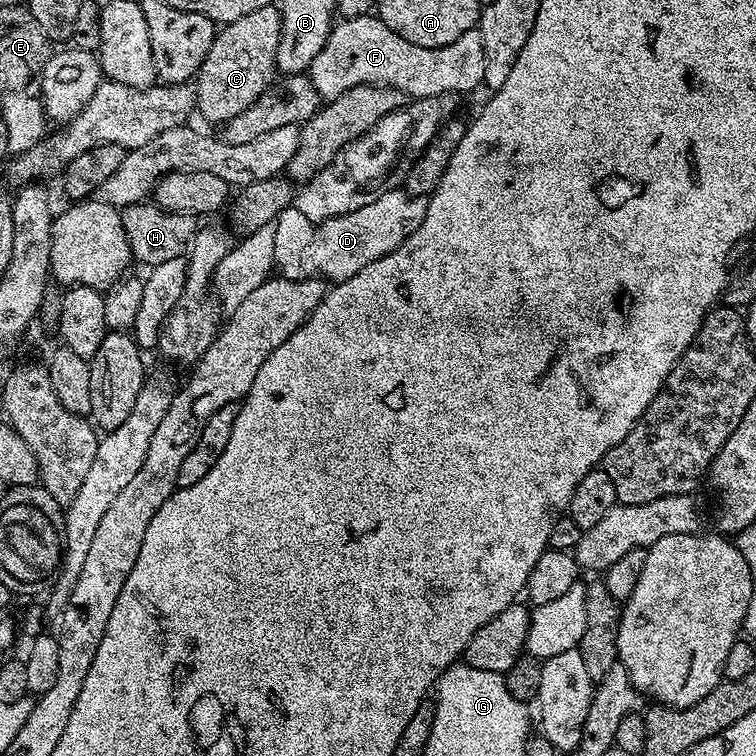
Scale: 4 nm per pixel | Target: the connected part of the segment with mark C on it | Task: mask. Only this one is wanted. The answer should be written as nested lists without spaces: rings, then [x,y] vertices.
[[[275,3],[223,25],[210,46],[210,54],[206,54],[194,77],[198,116],[200,112],[202,119],[222,126],[234,118],[234,114],[242,114],[246,106],[252,106],[277,75],[276,55],[281,34],[282,18]]]

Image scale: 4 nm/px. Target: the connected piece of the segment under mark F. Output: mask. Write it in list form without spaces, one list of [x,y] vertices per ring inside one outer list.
[[[379,15],[349,16],[333,23],[330,38],[326,38],[326,46],[318,58],[314,58],[310,69],[310,79],[314,90],[318,90],[321,101],[327,102],[338,98],[346,90],[363,84],[385,84],[391,88],[402,90],[405,97],[421,100],[427,96],[446,96],[449,94],[461,94],[460,92],[472,92],[484,83],[484,43],[479,27],[471,28],[458,42],[450,42],[450,46],[438,46],[427,48],[426,46],[414,46],[414,42],[406,42],[390,26],[386,26]]]

